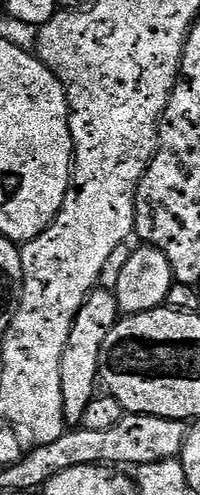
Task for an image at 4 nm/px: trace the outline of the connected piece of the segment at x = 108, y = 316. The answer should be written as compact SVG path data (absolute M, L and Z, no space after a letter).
M97 289L89 293L88 300L82 305L78 317L72 323L70 329L70 341L66 341L66 349L62 353L62 405L64 409L64 421L69 428L76 429L81 426L90 409L90 401L98 394L98 384L100 378L100 358L104 356L104 342L106 337L114 329L114 325L120 322L122 312L115 294L111 290L103 291Z

